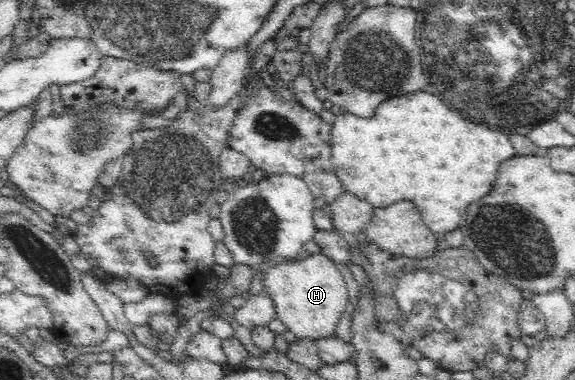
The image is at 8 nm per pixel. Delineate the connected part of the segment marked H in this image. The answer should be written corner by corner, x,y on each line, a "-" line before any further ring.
317,253
300,261
270,267
261,279
262,292
272,299
277,319
294,336
313,341
335,336
336,325
349,304
346,282
336,269
335,261

